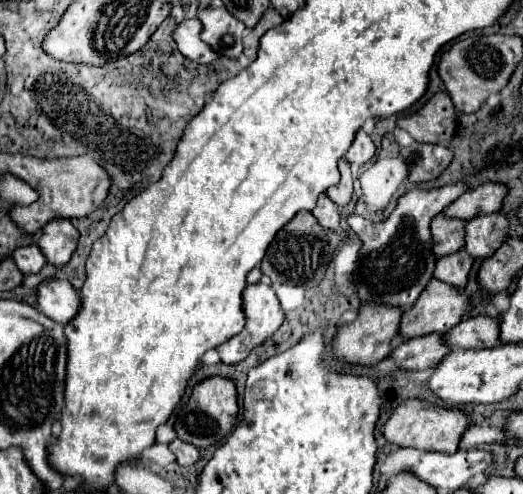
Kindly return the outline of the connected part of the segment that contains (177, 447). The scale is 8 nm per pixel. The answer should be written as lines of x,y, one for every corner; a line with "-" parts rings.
178,438
170,442
170,450
176,454
176,462
178,462
180,466
192,466
192,464
200,458
196,446
186,444
186,442
178,440

